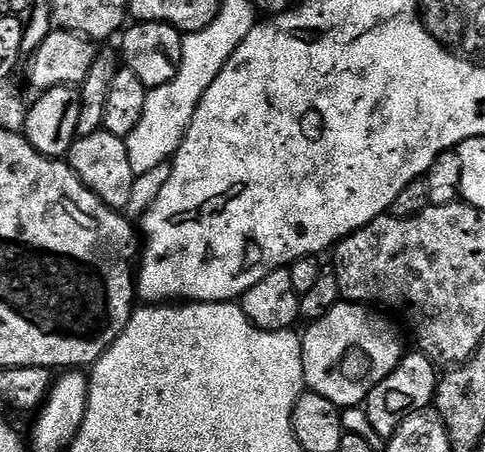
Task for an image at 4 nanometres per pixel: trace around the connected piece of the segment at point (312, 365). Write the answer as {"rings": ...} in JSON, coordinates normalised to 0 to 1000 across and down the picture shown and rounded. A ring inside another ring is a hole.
{"rings":[[[699,664],[668,699],[645,706],[633,719],[639,723],[631,739],[621,741],[623,794],[629,852],[645,869],[685,885],[699,903],[744,900],[775,858],[775,850],[790,845],[823,810],[833,790],[829,748],[821,741],[819,726],[788,695],[794,692],[755,673]]]}

